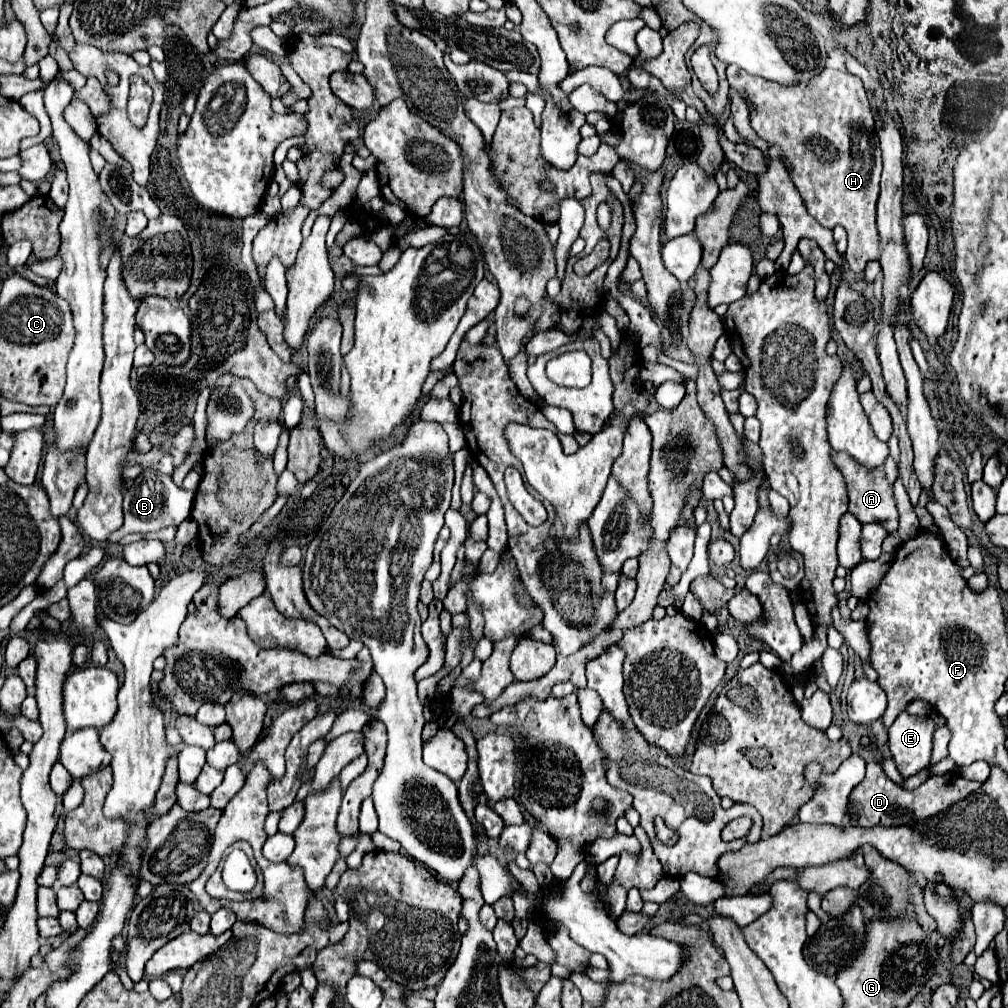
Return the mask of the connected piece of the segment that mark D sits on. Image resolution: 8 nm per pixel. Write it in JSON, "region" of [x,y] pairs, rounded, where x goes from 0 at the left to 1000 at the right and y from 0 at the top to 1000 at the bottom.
{"region":[[[861,757],[859,771],[853,779],[849,779],[845,783],[843,793],[849,797],[851,807],[853,807],[851,818],[855,818],[855,820],[881,818],[883,820],[883,818],[899,818],[899,816],[929,809],[929,807],[937,805],[938,801],[942,801],[946,795],[952,795],[960,787],[968,785],[970,779],[972,779],[970,775],[960,775],[954,769],[948,771],[944,767],[937,767],[937,769],[923,769],[911,783],[899,785],[893,779],[889,779],[887,775],[883,775],[871,757]]]}

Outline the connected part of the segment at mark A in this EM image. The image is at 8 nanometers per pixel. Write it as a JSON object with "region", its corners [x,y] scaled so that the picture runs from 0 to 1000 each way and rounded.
{"region":[[[825,449],[827,459],[831,461],[831,465],[837,469],[839,475],[839,483],[841,483],[841,507],[845,511],[849,511],[849,515],[853,519],[875,519],[879,521],[879,525],[885,529],[891,525],[891,505],[889,505],[889,495],[885,489],[885,481],[879,475],[875,465],[861,465],[857,461],[853,461],[847,453],[843,453],[841,449]]]}

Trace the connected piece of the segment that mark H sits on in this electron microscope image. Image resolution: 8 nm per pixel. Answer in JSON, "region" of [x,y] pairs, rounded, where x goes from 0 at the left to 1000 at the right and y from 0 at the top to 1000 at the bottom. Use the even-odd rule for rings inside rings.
{"region":[[[722,64],[720,75],[724,86],[732,88],[744,102],[744,118],[750,134],[776,146],[786,166],[784,176],[802,211],[817,225],[835,223],[841,229],[839,261],[847,271],[855,271],[857,263],[863,257],[873,257],[875,249],[869,223],[875,156],[855,78],[817,68],[802,84],[778,86],[746,76],[730,64]]]}

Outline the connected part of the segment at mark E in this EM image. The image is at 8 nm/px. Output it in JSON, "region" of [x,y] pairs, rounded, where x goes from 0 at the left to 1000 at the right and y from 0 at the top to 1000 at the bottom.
{"region":[[[895,705],[883,721],[883,745],[895,771],[903,771],[921,761],[925,745],[927,715]]]}

